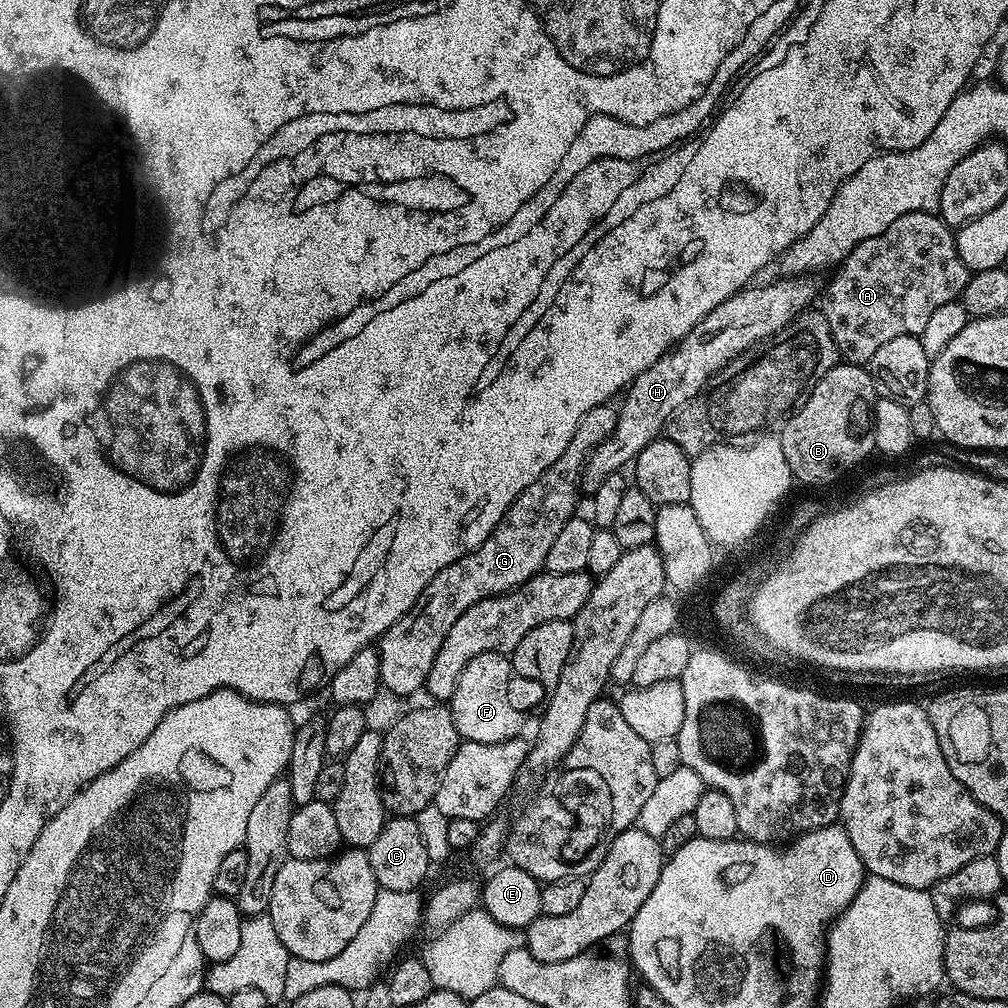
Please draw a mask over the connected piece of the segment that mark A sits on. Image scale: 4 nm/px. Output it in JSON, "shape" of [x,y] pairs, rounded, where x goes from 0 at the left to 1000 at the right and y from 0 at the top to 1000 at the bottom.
{"shape":[[[904,210],[903,212],[897,212],[895,216],[891,216],[887,220],[883,220],[883,224],[879,228],[875,228],[875,232],[867,232],[867,236],[859,236],[859,240],[847,244],[845,251],[838,258],[834,258],[826,270],[829,271],[826,272],[825,279],[818,286],[816,283],[815,286],[815,298],[817,294],[815,309],[819,319],[823,323],[823,331],[827,335],[829,346],[833,349],[834,354],[842,361],[852,361],[854,363],[860,362],[861,358],[865,356],[867,347],[879,343],[879,339],[884,339],[885,336],[892,333],[912,333],[915,327],[919,327],[919,319],[923,315],[923,312],[927,312],[927,308],[931,308],[931,304],[943,302],[951,295],[952,291],[956,289],[962,273],[962,267],[956,263],[948,247],[948,235],[945,227],[938,222],[932,213],[923,210]]]}

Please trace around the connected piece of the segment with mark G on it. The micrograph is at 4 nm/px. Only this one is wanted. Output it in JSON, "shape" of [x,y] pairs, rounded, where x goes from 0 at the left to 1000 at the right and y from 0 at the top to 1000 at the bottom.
{"shape":[[[559,455],[551,456],[543,468],[539,468],[525,484],[518,486],[518,490],[512,492],[512,497],[505,502],[504,509],[494,518],[484,536],[478,538],[478,542],[474,542],[469,548],[463,548],[458,554],[454,554],[446,562],[431,569],[431,573],[419,585],[409,604],[399,613],[395,613],[391,621],[382,625],[375,636],[377,677],[382,684],[386,683],[393,690],[405,690],[416,683],[418,686],[425,678],[427,661],[431,661],[431,653],[438,637],[442,637],[442,629],[446,629],[446,621],[450,621],[450,617],[458,613],[463,603],[478,597],[484,591],[498,591],[510,587],[523,575],[528,575],[541,566],[542,550],[546,550],[550,534],[554,534],[558,522],[562,522],[562,518],[567,515],[572,507],[571,480],[573,484],[577,476],[577,464],[574,459],[572,461],[560,459]]]}

